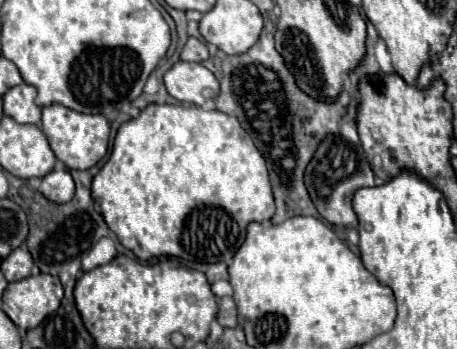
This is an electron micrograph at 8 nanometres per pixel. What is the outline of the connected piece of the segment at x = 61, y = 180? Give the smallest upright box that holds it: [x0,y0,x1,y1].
[38,170,74,204]

